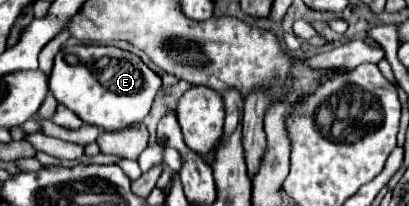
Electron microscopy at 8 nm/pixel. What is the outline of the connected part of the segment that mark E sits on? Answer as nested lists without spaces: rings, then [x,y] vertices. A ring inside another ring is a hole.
[[[66,45],[54,59],[48,87],[56,101],[74,111],[82,121],[104,131],[120,131],[148,115],[162,81],[134,53],[102,45]],[[68,55],[78,59],[76,65],[66,61]]]

